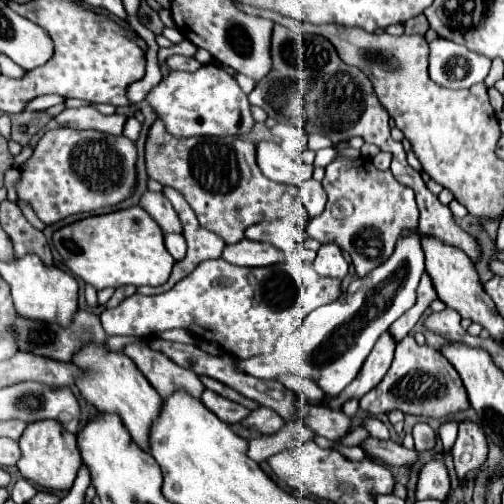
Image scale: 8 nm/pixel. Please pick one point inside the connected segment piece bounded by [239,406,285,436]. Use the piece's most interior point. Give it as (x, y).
(265, 421)

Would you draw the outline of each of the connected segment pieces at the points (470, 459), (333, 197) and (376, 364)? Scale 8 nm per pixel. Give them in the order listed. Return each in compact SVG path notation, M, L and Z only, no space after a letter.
M463 421L458 424L453 460L457 478L465 478L471 470L477 470L485 462L485 434L475 422Z
M337 154L333 162L325 166L323 188L327 192L327 206L321 216L307 218L303 230L317 242L335 242L343 248L357 270L359 276L369 274L377 268L389 254L403 228L415 228L419 222L419 210L415 204L415 194L411 188L399 184L391 170L383 172L373 166L369 158L357 156L349 158Z
M385 332L379 342L375 344L375 348L371 350L369 358L365 360L363 368L359 370L357 378L339 394L339 396L327 396L323 398L323 402L309 402L303 398L303 406L325 406L329 410L339 410L347 400L351 398L361 398L365 396L371 388L375 388L381 378L387 374L389 366L391 366L391 360L393 360L393 352L395 352L395 340Z

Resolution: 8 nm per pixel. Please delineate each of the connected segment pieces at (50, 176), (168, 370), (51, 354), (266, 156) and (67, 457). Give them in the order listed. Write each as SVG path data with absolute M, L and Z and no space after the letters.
M71 128L47 130L43 138L37 142L33 156L19 168L21 178L17 180L15 190L19 198L33 208L37 218L49 226L71 214L95 212L99 208L115 206L133 196L137 186L135 164L137 164L137 148L125 136L109 136L97 130L71 130Z
M131 342L125 346L123 352L137 364L137 368L143 372L143 376L153 384L153 388L163 398L169 396L177 388L187 390L195 398L201 398L201 392L205 390L205 386L201 384L197 374L193 374L193 370L177 366L165 354L149 348L149 344Z
M81 308L75 312L69 326L57 326L57 324L49 324L49 322L33 322L29 318L17 316L17 322L13 324L13 334L17 338L19 352L31 352L31 354L45 356L45 358L57 358L59 362L69 362L83 340L93 340L93 342L105 342L107 344L107 334L101 328L99 316L95 316L91 312L85 312Z
M277 142L257 144L257 164L269 180L281 184L299 186L313 176L313 166L307 166L303 160L293 160L279 148Z
M41 420L33 422L25 428L21 440L21 458L17 462L17 468L23 478L31 480L43 490L71 490L77 470L81 468L81 456L77 450L77 438L69 432L65 432L57 422L53 420Z

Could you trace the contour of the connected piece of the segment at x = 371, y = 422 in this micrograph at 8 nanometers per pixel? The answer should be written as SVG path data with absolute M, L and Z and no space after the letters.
M367 418L363 426L371 432L371 436L373 436L373 438L389 440L389 430L387 430L387 426L385 426L381 420L377 420L377 418Z

